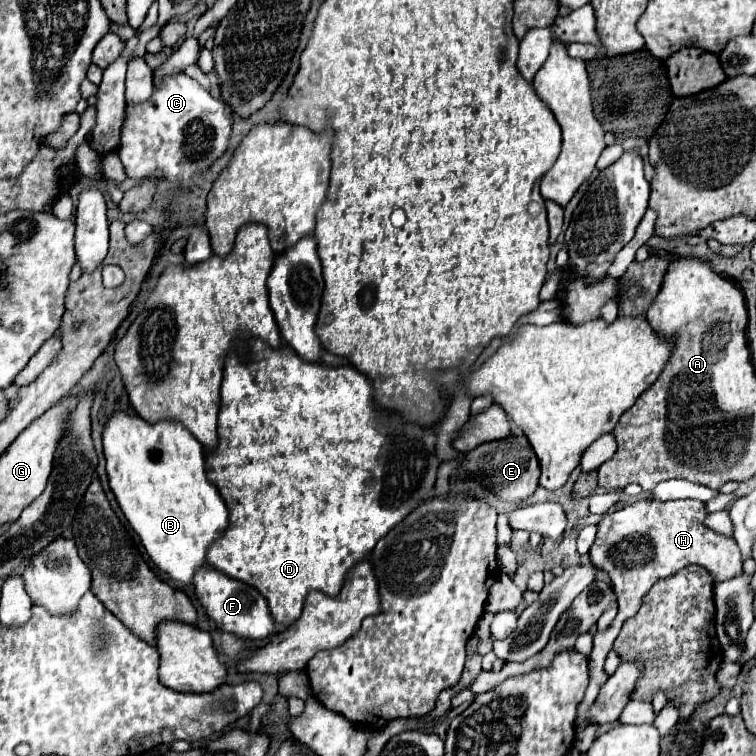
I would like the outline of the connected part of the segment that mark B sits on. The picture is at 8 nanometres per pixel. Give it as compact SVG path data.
M117 412L105 424L103 430L103 450L107 460L107 476L109 486L127 518L135 534L141 538L145 552L155 562L155 566L165 572L175 584L191 584L193 576L207 562L207 548L219 540L219 536L227 530L229 512L219 496L219 490L207 482L203 446L195 440L195 436L183 426L175 422L147 424L137 414Z

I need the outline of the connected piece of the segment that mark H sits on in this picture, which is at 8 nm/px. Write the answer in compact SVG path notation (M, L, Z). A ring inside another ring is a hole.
M639 500L631 506L615 510L613 514L607 514L597 524L599 530L589 550L589 558L599 570L609 574L611 584L617 592L619 612L605 632L597 632L593 636L593 652L589 658L589 686L577 708L577 730L587 728L587 712L595 702L603 682L607 682L609 678L603 670L607 652L611 650L623 622L637 614L643 598L649 594L657 580L673 576L677 570L691 564L703 566L715 582L731 580L741 574L741 554L735 540L719 536L711 528L707 528L703 522L707 514L709 512L705 510L705 504L699 500Z

